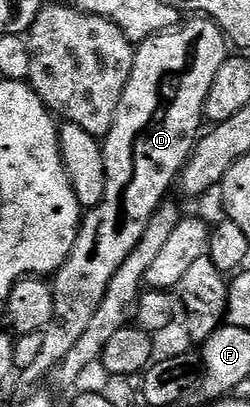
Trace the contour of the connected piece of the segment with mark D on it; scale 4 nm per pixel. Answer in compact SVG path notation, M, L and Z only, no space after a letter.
M192 17L187 21L181 22L170 31L164 31L160 35L155 35L144 40L135 48L136 56L134 57L134 65L130 69L130 77L126 81L126 89L122 93L122 101L118 101L118 109L114 113L114 125L108 130L107 135L103 136L102 146L104 148L104 164L106 165L106 193L102 193L102 201L98 201L98 205L91 208L83 216L80 224L80 232L76 234L74 241L74 249L70 249L70 253L66 257L64 264L60 266L54 278L51 280L52 296L54 297L54 313L52 320L44 326L44 336L42 337L42 353L38 353L38 358L30 364L30 369L19 372L18 379L20 383L27 389L36 389L41 386L40 383L44 378L51 376L56 368L66 357L66 353L70 353L70 348L82 337L82 332L90 329L90 320L94 318L94 312L98 310L98 305L102 305L102 297L106 297L106 285L110 285L110 277L114 277L114 273L118 273L118 269L122 269L122 265L126 261L126 257L130 257L130 253L134 253L134 249L138 245L138 241L142 241L142 233L146 233L150 217L158 210L161 203L165 202L167 193L171 187L177 182L178 176L183 171L184 166L188 164L188 159L192 156L192 149L196 146L196 140L201 134L202 116L204 113L204 102L210 93L210 85L214 85L214 77L218 73L218 69L222 69L222 61L226 61L230 54L230 44L224 37L224 32L215 23L213 19L207 17Z

